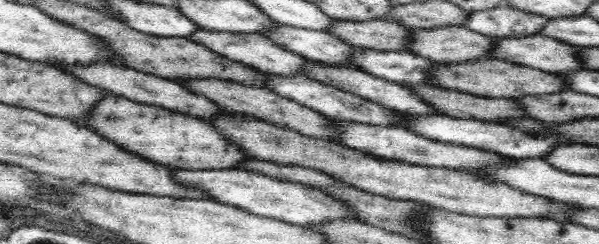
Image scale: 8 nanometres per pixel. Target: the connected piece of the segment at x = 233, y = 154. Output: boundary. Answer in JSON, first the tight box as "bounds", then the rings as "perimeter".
{"bounds":[85,94,250,169],"perimeter":[[[105,94],[94,103],[91,115],[85,121],[99,136],[112,141],[119,148],[144,157],[170,169],[229,169],[250,158],[243,155],[233,143],[222,139],[217,131],[199,117],[191,117],[159,106],[137,103],[116,94]]]}

